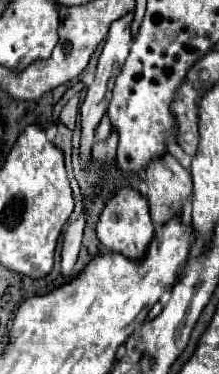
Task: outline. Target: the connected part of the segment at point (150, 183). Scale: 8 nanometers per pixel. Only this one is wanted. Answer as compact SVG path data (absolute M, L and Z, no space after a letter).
M169 153L149 163L145 169L145 183L149 187L147 199L155 225L163 225L167 219L177 215L193 189L189 171Z

